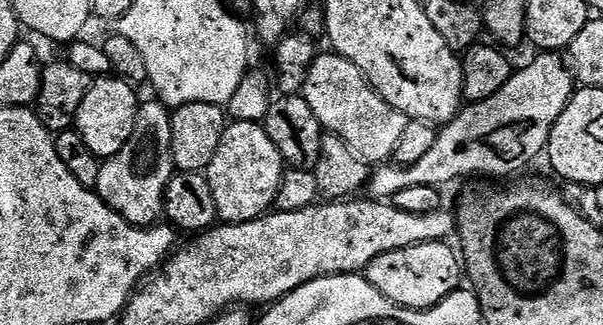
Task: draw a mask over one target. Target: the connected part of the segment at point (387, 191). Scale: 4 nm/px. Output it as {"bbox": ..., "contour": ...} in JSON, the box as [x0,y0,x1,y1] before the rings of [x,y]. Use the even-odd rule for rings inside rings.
{"bbox":[367,51,577,202],"contour":[[[546,51],[538,53],[537,58],[533,61],[531,61],[523,70],[514,71],[512,73],[512,76],[493,96],[491,99],[485,99],[476,101],[473,103],[470,103],[469,105],[466,105],[454,118],[454,120],[451,120],[450,123],[447,125],[444,125],[440,132],[436,135],[436,139],[434,142],[433,150],[429,150],[427,154],[425,154],[425,157],[421,158],[421,161],[415,163],[415,164],[408,164],[408,165],[399,165],[394,162],[389,162],[383,165],[380,165],[379,167],[376,167],[372,171],[371,180],[367,187],[368,195],[372,199],[376,199],[380,202],[394,199],[395,195],[399,193],[401,190],[409,189],[410,186],[417,186],[417,185],[433,185],[435,187],[444,186],[443,184],[447,184],[449,182],[453,182],[463,176],[469,176],[471,174],[509,174],[511,172],[517,172],[521,168],[525,167],[527,163],[529,163],[531,160],[535,159],[539,154],[540,156],[544,153],[544,150],[547,147],[548,138],[551,136],[551,130],[557,120],[557,118],[562,114],[564,110],[564,106],[568,103],[568,101],[572,98],[574,95],[576,88],[577,88],[577,82],[574,76],[574,73],[568,68],[568,65],[566,64],[566,61],[562,60],[561,54],[554,52],[554,51]]]}

